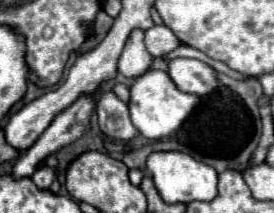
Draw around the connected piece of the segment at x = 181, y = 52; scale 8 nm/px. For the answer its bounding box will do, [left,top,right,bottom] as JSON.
[166,45,210,63]

